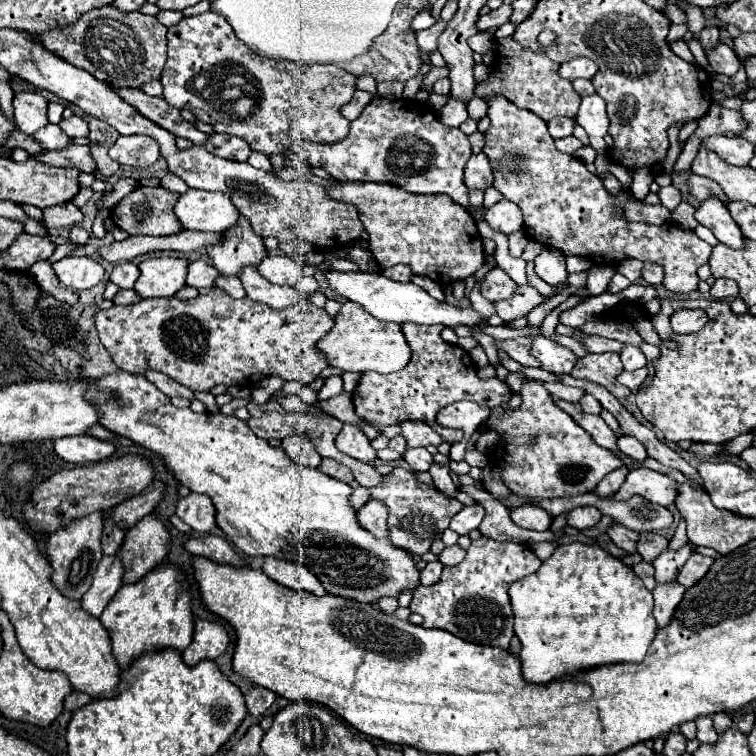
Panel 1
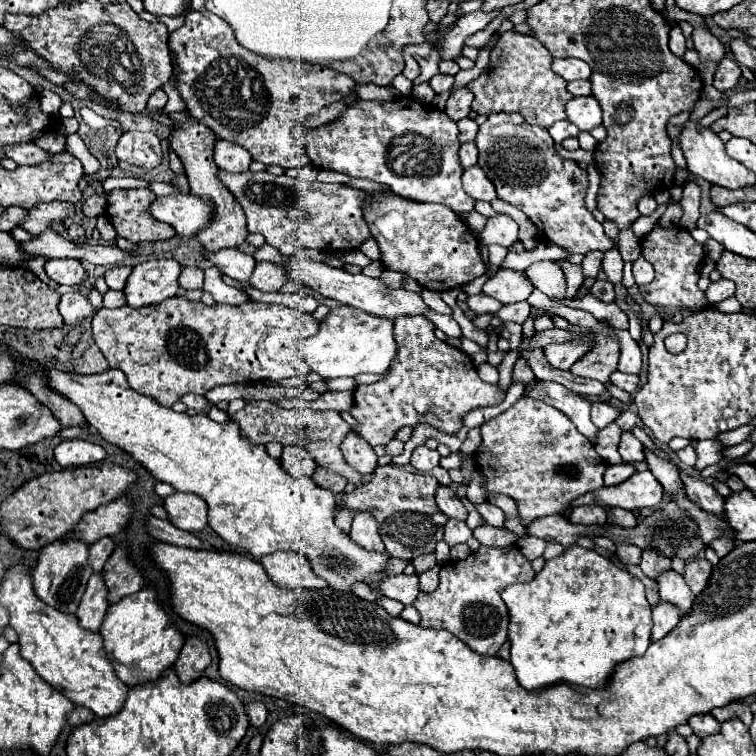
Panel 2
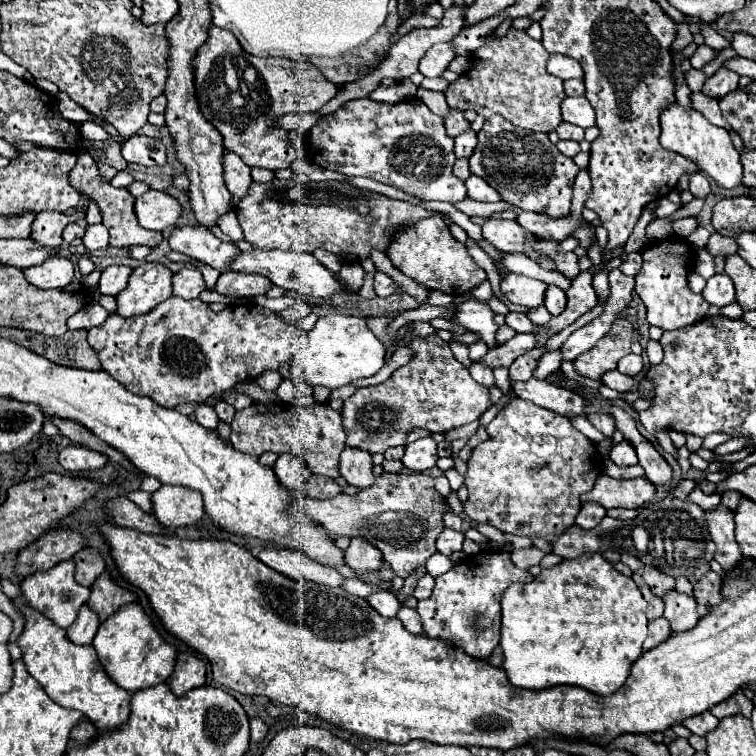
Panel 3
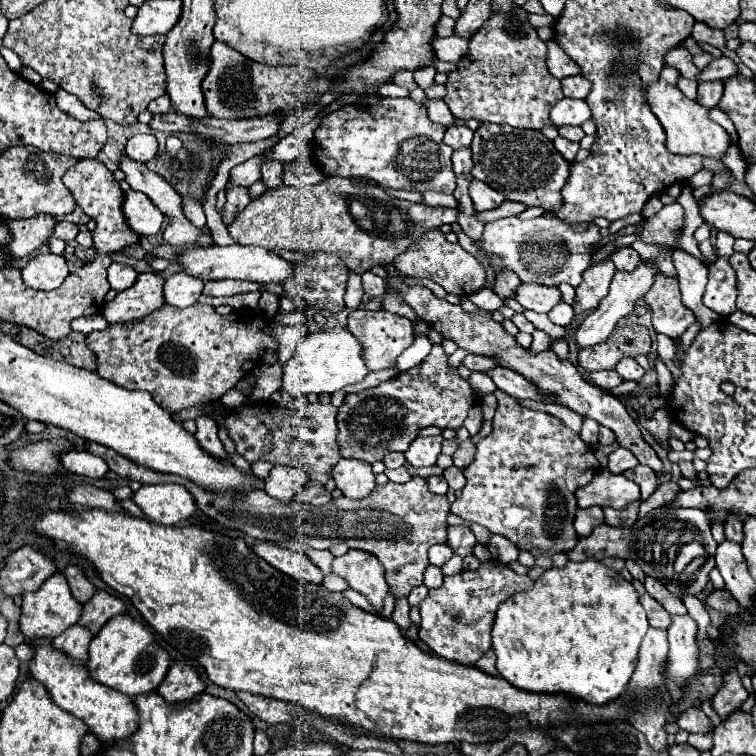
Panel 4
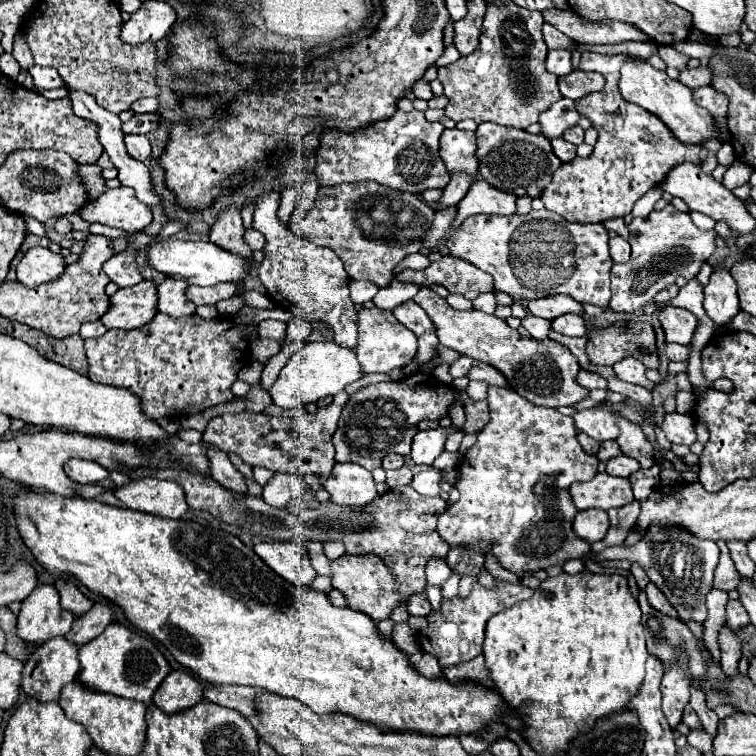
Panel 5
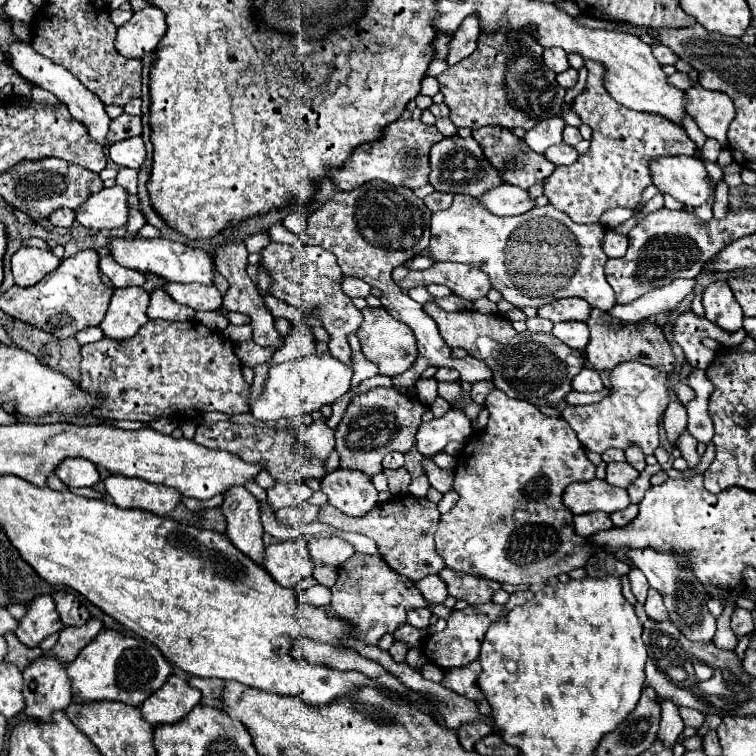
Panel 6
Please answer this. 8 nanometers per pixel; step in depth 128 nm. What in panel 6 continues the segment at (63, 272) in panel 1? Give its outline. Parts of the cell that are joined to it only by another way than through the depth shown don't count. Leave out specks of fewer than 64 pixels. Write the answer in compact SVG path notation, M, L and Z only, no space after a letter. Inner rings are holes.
M22 246L12 256L12 274L18 286L34 286L46 274L60 266L60 258L56 258L50 250Z

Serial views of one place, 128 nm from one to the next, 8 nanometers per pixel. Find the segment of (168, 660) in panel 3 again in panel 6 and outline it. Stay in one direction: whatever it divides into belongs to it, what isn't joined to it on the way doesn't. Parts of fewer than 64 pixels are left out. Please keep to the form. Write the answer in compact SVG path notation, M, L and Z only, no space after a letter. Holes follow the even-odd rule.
M102 628L98 636L82 648L74 664L68 664L74 700L116 700L132 706L142 706L142 702L152 696L170 674L170 662L154 644L108 628Z

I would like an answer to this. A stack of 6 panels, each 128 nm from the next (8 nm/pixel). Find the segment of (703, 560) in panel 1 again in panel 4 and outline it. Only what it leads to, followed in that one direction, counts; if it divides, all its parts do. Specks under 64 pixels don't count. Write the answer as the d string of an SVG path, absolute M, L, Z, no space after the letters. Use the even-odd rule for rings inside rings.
M714 588L708 596L706 596L706 606L710 606L710 608L714 608L714 610L720 610L720 612L728 612L730 616L736 616L738 612L740 612L740 606L738 606L738 602L732 598L732 594L726 590L726 588L722 588L722 590L718 590L718 588Z

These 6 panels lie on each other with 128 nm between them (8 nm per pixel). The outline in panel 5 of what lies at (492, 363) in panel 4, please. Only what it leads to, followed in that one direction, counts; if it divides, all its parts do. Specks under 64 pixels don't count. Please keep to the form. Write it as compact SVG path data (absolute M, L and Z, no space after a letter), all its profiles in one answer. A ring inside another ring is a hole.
M460 356L456 362L452 362L452 366L450 366L450 374L452 374L454 378L458 378L458 376L466 376L468 370L472 368L472 362L476 362L476 360L472 360L470 356L468 356L468 358L466 358L466 356Z

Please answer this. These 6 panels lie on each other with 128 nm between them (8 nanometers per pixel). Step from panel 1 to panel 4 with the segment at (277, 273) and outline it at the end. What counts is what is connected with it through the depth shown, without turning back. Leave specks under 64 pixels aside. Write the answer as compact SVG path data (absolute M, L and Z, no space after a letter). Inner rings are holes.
M210 280L204 286L204 294L208 296L234 296L246 292L260 292L262 284L256 282L240 282L240 280Z

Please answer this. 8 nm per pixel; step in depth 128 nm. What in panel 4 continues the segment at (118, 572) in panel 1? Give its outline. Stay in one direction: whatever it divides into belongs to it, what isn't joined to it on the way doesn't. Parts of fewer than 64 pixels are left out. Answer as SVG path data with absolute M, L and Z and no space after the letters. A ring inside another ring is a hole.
M72 624L72 628L66 628L60 636L56 636L52 640L52 644L56 644L56 648L66 652L70 658L86 662L86 658L88 658L88 644L90 644L92 636L94 634L88 632L84 626Z

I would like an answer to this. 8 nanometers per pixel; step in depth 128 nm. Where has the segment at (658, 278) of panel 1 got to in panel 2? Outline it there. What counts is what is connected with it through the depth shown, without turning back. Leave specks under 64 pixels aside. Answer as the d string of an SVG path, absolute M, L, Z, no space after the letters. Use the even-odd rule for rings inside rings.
M642 256L634 262L632 272L634 272L634 278L636 278L636 284L638 284L638 286L650 284L650 282L654 280L654 268L652 268L652 264L650 264L648 260L644 260Z

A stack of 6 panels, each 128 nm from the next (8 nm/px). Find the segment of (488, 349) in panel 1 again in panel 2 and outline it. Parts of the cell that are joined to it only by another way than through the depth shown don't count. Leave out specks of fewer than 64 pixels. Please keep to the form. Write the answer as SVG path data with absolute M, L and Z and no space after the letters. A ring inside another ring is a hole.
M424 288L421 296L425 304L430 306L430 309L441 314L453 314L453 310L442 300L440 292Z

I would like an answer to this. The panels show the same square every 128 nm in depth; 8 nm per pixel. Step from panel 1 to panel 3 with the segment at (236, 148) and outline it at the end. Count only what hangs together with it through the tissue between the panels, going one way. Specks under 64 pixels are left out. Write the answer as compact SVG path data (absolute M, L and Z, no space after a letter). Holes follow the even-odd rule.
M228 150L224 152L224 180L226 180L226 188L232 192L234 204L240 200L240 196L244 196L244 192L252 184L248 164L244 164L244 160L240 160L240 156L236 156L234 152L228 152Z

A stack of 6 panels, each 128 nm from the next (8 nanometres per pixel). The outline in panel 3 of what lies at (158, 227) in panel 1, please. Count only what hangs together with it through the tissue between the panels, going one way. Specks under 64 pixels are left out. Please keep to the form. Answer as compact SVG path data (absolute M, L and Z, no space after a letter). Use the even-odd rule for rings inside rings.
M84 152L78 156L78 162L76 166L72 168L70 172L70 184L86 194L90 200L96 200L98 206L100 206L100 212L102 212L102 224L108 228L110 232L110 246L134 246L134 244L146 244L146 246L158 246L162 240L164 240L164 234L162 232L152 232L152 230L146 230L146 228L140 228L138 220L136 220L136 212L132 208L134 204L134 196L126 190L126 188L114 188L110 186L108 180L102 180L98 176L98 166L94 162L94 158Z

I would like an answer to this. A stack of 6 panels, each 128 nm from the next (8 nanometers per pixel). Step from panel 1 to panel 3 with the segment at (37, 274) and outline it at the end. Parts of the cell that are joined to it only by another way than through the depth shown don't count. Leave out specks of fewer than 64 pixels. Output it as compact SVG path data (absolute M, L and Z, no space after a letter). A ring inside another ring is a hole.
M86 304L68 318L68 328L70 330L80 330L80 328L90 330L94 326L100 326L106 318L108 318L108 312L100 304Z

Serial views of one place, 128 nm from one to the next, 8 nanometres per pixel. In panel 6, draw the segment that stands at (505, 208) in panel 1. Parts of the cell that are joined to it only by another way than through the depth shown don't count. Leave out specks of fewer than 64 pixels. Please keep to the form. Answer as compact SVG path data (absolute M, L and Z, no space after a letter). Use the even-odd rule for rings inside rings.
M456 194L452 206L448 210L432 214L432 238L430 238L430 252L432 258L438 262L462 262L480 268L490 276L492 286L516 308L524 306L544 306L560 298L576 296L584 298L592 308L610 310L614 302L614 292L604 276L604 264L608 256L604 256L602 242L604 242L604 226L602 224L576 224L564 212L552 208L550 204L542 208L532 208L520 216L494 216L484 206L480 206L472 196Z

